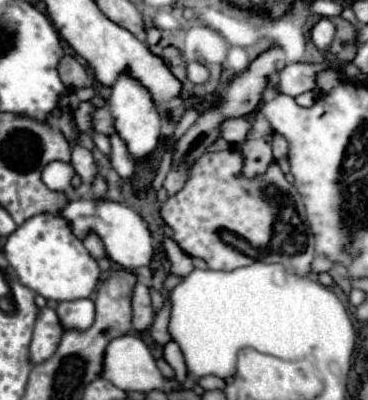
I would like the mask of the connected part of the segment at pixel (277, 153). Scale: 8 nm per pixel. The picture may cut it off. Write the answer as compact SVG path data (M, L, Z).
M272 133L272 153L274 153L274 159L280 159L284 157L288 151L288 145L286 145L286 139L278 133Z

